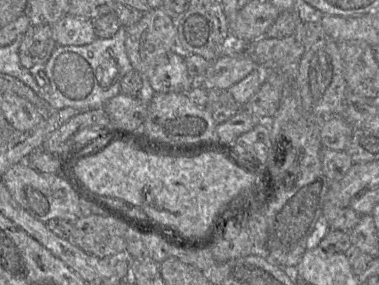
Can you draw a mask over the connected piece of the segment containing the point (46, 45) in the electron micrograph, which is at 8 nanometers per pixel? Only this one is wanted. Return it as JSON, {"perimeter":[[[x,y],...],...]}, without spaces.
{"perimeter":[[[30,25],[19,49],[21,65],[30,69],[36,64],[45,64],[56,46],[52,25]]]}

